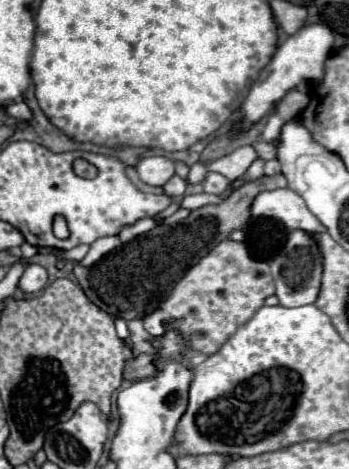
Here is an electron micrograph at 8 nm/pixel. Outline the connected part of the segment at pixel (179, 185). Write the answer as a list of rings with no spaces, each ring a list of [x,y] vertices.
[[[174,175],[166,185],[164,185],[164,191],[170,195],[170,197],[178,197],[178,195],[184,195],[184,191],[186,191],[186,181],[184,179],[180,179],[178,175]]]

